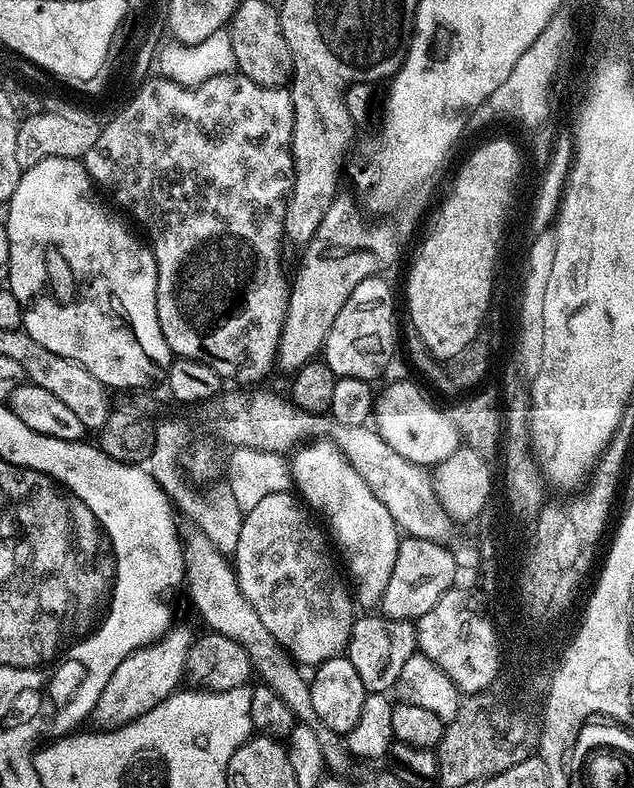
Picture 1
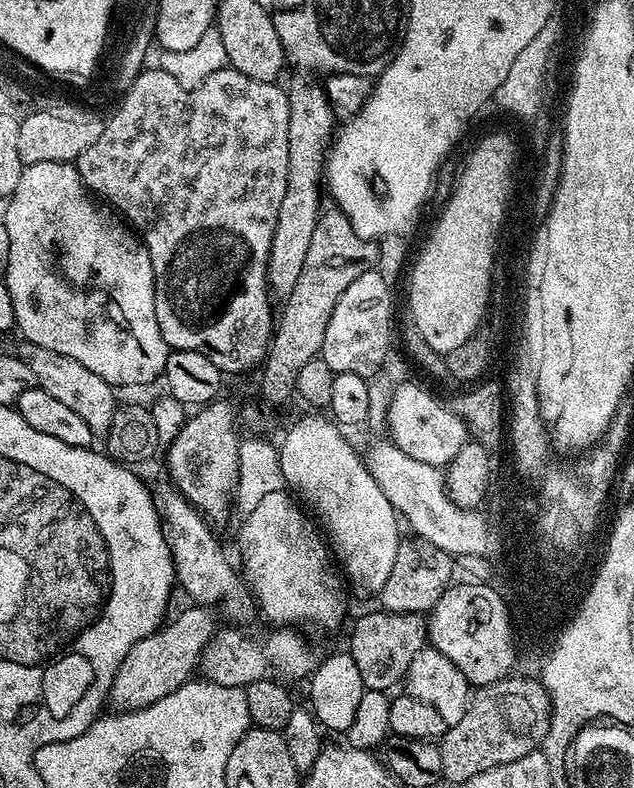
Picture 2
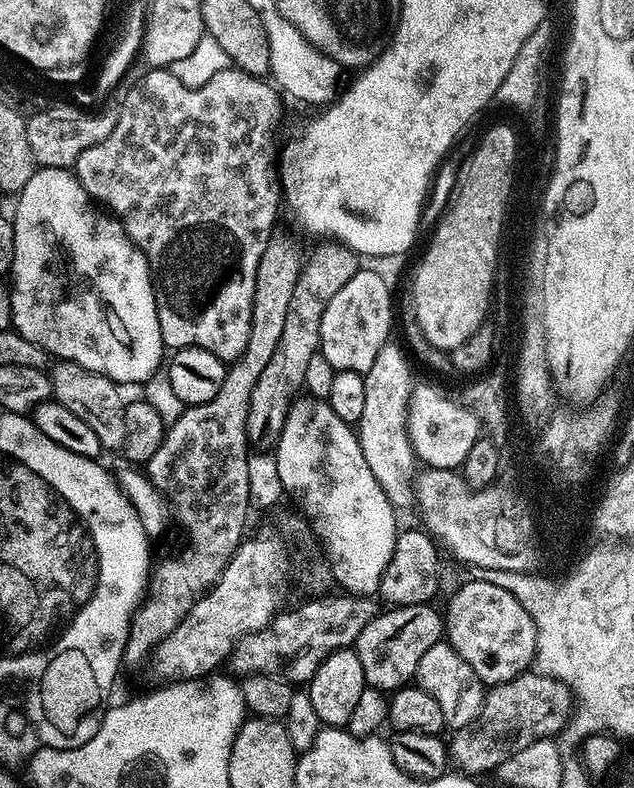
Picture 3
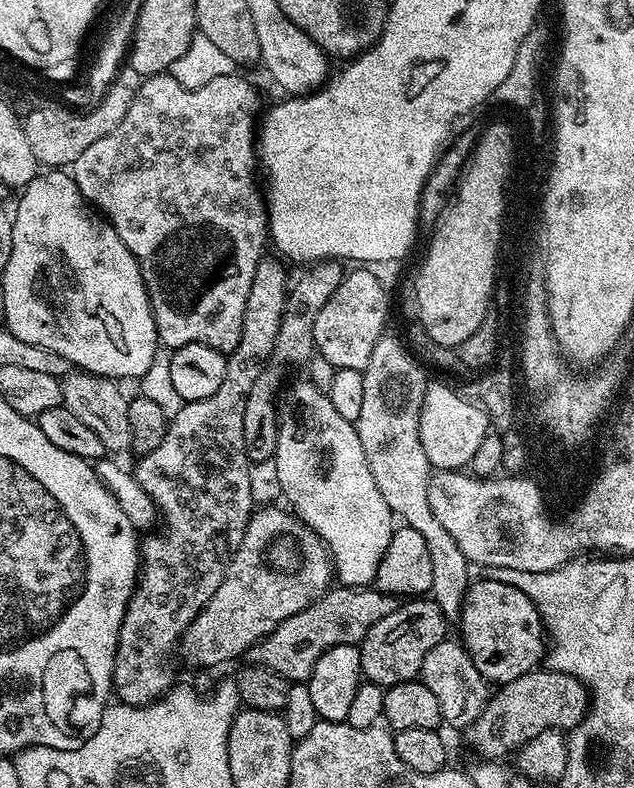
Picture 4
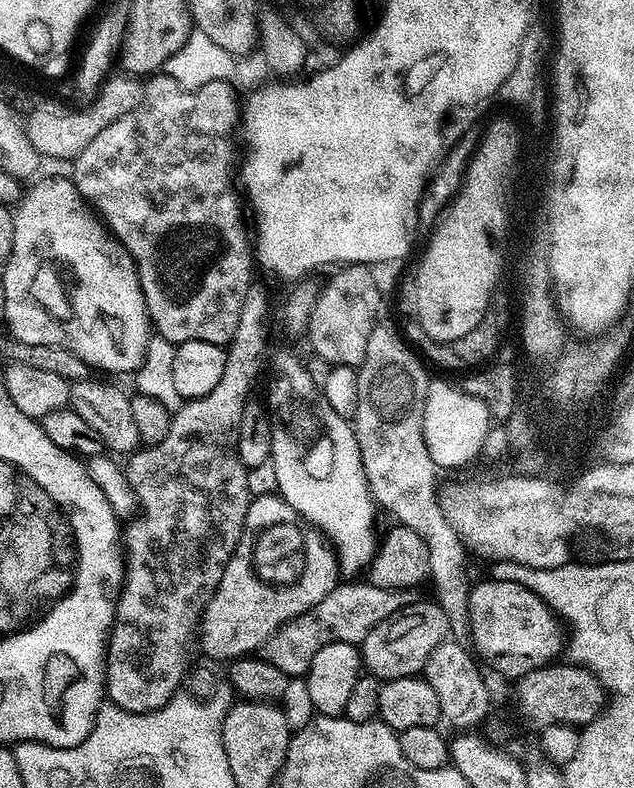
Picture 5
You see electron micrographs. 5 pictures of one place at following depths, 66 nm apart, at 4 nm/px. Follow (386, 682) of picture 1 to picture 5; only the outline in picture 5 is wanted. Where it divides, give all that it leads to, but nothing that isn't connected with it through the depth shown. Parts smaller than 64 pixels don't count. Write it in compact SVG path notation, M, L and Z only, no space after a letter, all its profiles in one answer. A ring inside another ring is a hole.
M421 602L396 613L386 622L374 626L362 645L362 664L381 682L407 676L420 676L426 662L443 640L449 639L448 619L436 602Z

